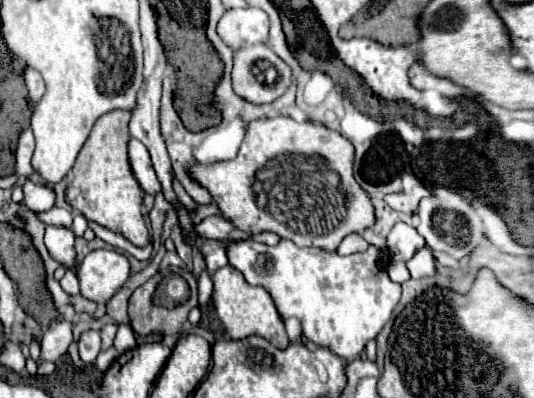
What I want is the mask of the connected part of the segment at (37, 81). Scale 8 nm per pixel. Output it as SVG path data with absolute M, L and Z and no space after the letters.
M27 67L25 71L25 83L27 83L27 89L29 89L29 99L33 103L37 103L41 99L41 95L45 93L45 83L43 83L43 77L39 71Z

